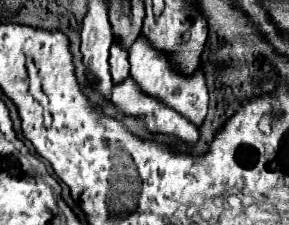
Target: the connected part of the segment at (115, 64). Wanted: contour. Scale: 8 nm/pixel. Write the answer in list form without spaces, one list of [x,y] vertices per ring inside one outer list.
[[[114,39],[110,47],[110,73],[112,73],[114,83],[120,83],[120,79],[126,79],[130,75],[128,51],[122,47],[120,39]]]

